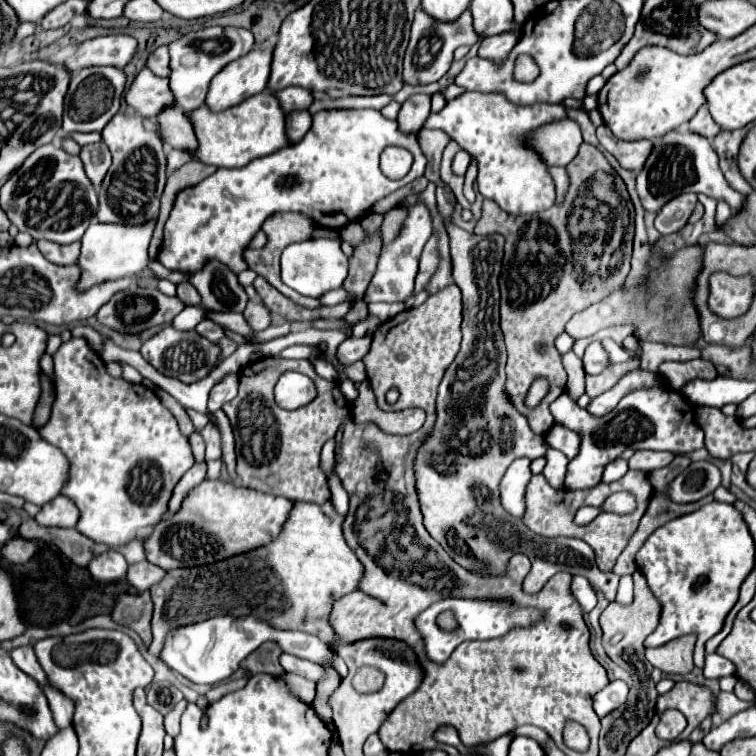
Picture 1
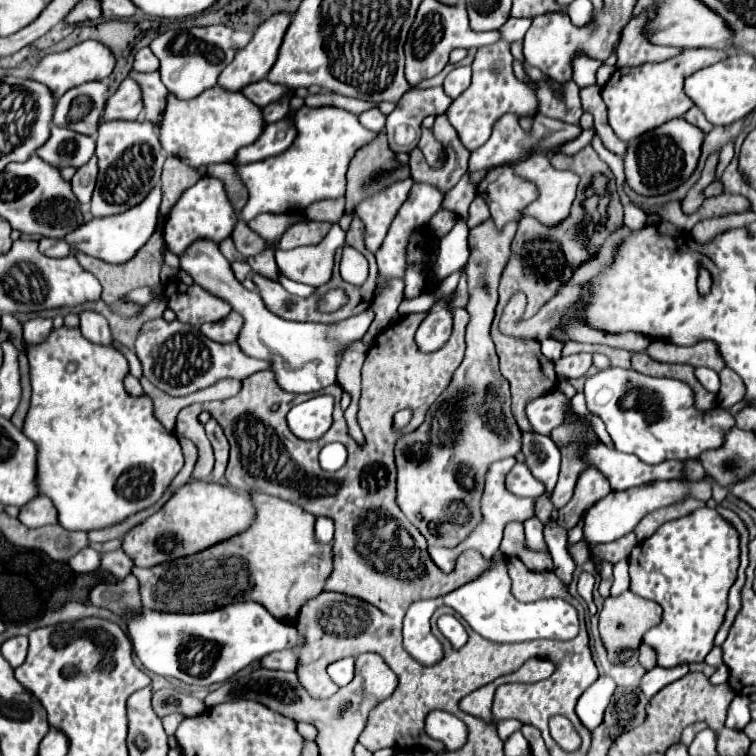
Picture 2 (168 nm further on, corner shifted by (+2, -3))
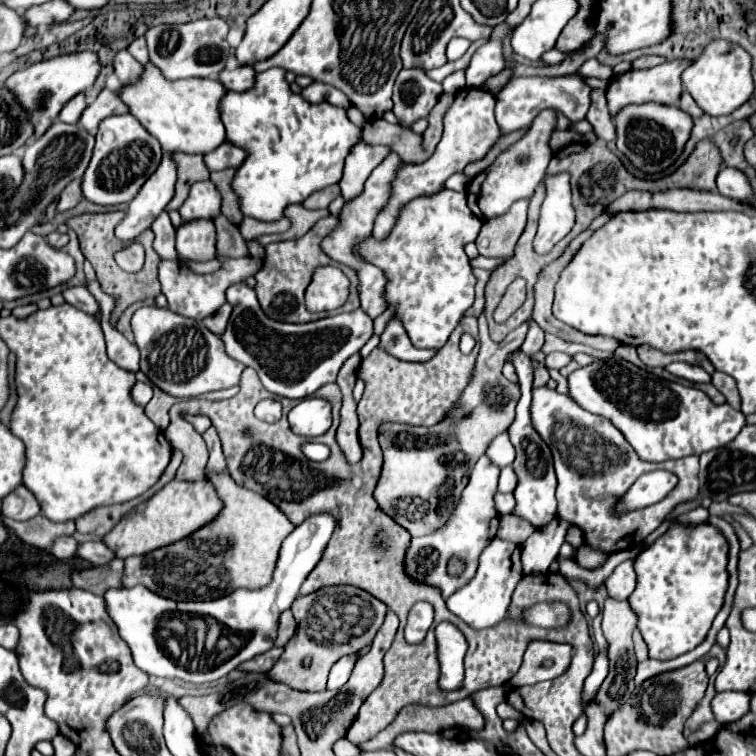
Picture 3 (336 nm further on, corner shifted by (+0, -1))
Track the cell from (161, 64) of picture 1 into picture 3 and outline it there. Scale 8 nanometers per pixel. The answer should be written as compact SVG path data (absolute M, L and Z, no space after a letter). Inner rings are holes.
M136 38L136 40L132 40L130 46L128 46L128 52L130 52L140 64L148 62L148 48L146 48L144 38Z

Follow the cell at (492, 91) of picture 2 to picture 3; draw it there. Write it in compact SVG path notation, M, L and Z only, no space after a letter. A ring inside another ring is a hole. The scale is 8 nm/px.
M504 24L496 26L490 42L486 42L484 46L480 46L474 52L470 64L464 70L468 88L482 88L484 82L490 76L498 74L506 66L504 56L502 56L502 42L500 42L500 38L502 38L502 34L510 34L510 32L512 32L510 26L504 26Z

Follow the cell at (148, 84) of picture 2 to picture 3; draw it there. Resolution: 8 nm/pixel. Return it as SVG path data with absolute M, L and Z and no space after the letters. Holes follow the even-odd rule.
M120 50L114 56L114 74L118 76L120 84L124 82L132 82L132 78L136 78L136 74L140 74L140 62L136 62L136 58L132 54L128 54L128 50Z

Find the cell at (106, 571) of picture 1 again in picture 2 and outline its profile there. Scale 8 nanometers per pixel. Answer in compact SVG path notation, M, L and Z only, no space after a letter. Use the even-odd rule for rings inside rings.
M84 548L68 564L78 574L90 574L90 572L96 572L100 568L100 562L102 562L100 552L96 552L94 548Z

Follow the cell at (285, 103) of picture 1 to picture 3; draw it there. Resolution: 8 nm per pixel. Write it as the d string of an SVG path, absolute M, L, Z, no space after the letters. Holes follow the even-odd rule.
M244 64L244 66L236 66L232 70L224 68L218 74L218 82L226 88L226 90L248 90L248 86L252 86L252 66Z

